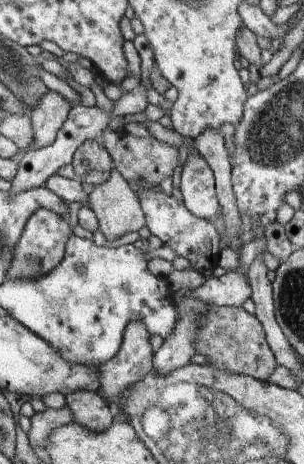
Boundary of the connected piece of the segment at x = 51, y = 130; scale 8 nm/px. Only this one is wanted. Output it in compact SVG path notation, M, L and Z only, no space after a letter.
M49 90L30 113L34 141L28 150L52 145L71 113L71 105L60 93Z

